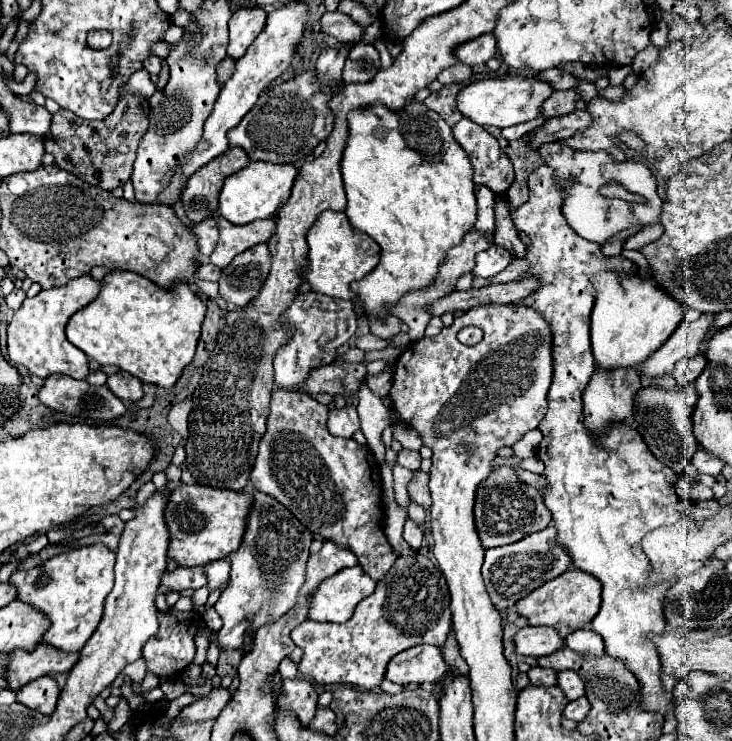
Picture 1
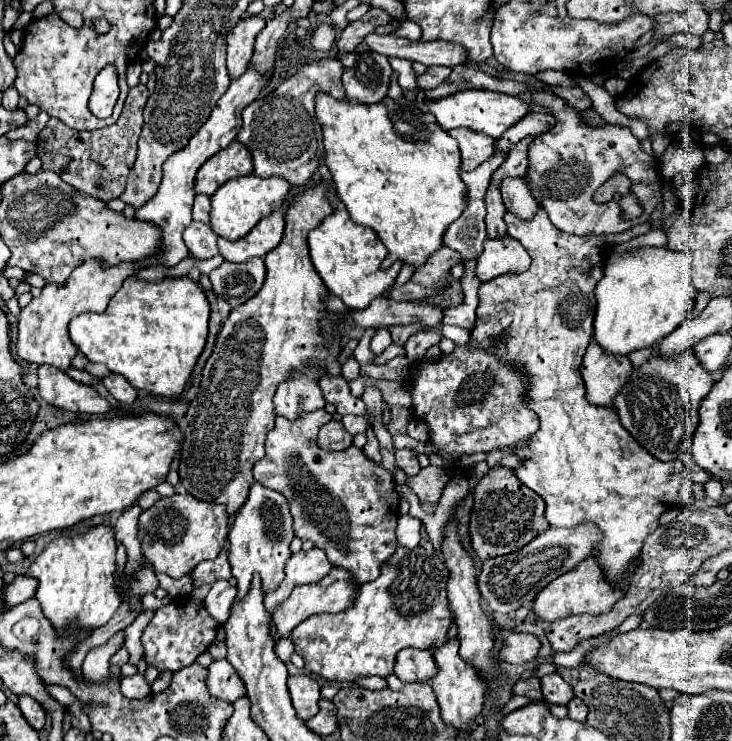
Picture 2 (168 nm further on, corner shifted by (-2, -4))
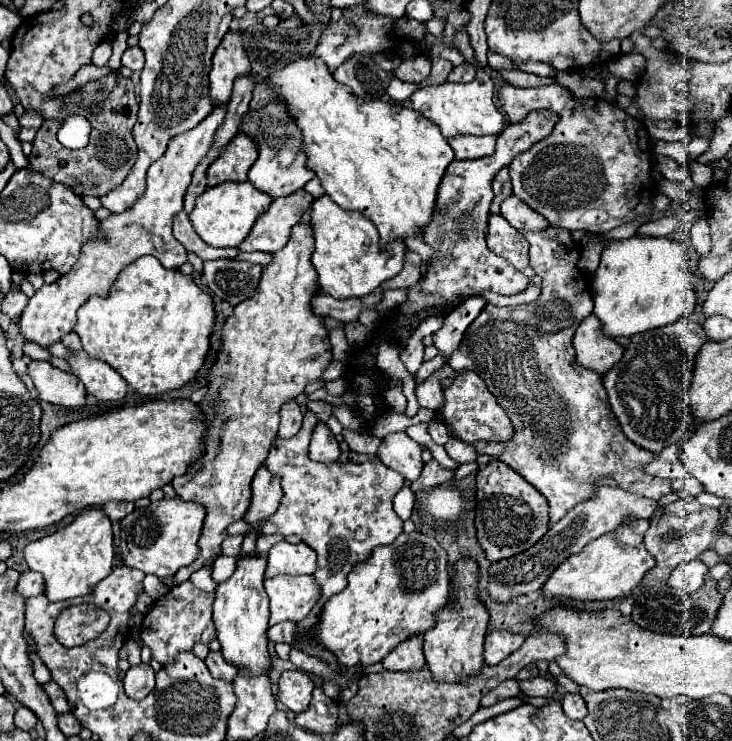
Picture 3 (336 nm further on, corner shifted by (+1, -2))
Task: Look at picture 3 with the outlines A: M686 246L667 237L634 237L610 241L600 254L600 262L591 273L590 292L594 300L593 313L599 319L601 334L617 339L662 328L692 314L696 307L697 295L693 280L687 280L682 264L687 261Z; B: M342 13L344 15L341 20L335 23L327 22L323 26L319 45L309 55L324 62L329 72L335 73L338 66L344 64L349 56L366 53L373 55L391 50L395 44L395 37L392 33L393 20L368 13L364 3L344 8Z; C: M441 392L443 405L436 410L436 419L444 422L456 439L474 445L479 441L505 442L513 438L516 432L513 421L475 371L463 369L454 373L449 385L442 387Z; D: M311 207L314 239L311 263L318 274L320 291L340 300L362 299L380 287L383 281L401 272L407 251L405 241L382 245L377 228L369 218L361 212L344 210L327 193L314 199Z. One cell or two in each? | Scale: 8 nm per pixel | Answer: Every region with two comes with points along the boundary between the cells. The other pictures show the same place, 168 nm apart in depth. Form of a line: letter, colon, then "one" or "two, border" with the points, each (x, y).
A: one
B: one
C: one
D: one

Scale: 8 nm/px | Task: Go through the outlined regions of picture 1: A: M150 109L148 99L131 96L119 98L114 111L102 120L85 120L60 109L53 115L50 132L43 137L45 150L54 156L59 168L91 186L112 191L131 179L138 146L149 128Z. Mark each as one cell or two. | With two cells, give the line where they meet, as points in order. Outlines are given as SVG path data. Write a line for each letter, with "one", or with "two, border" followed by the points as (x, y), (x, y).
A: one

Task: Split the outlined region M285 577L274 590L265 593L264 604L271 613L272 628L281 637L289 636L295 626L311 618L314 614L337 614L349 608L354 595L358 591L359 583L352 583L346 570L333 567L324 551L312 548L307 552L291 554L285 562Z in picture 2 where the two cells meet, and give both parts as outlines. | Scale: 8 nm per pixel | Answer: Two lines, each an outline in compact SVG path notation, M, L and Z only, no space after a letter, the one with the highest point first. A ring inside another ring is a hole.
M314 547L307 552L300 550L297 554L291 554L291 558L285 562L284 580L277 588L265 593L264 604L268 613L273 612L284 602L293 588L301 584L318 582L324 578L324 575L328 575L332 568L332 563L329 562L326 553L320 551L319 548Z
M333 567L329 574L324 575L324 578L318 582L301 584L301 586L293 588L288 598L285 598L284 602L271 612L272 628L276 629L277 634L281 637L289 636L295 626L299 626L300 622L311 618L314 614L337 614L346 610L350 607L358 587L359 583L352 583L346 570Z

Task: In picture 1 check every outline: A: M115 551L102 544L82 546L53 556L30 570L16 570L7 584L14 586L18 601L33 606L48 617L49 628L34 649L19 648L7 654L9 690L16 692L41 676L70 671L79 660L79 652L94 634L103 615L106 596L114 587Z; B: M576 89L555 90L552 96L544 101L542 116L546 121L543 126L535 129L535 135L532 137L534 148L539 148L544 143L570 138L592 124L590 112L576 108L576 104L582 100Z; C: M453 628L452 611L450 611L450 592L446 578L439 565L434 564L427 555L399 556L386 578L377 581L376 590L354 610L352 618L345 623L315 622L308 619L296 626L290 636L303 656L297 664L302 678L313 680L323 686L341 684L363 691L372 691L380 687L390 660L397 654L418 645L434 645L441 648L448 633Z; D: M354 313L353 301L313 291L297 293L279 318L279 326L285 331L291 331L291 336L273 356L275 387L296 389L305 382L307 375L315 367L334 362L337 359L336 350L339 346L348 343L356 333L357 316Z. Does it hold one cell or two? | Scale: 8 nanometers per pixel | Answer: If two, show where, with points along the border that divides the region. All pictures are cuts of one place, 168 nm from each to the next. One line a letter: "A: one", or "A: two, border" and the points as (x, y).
A: two, border (40, 641), (63, 651), (78, 653)
B: two, border (576, 108), (574, 111), (546, 119)
C: one
D: one

